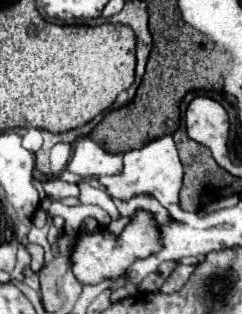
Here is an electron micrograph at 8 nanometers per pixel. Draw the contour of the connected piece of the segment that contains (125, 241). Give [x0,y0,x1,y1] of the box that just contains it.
[72,212,160,284]

